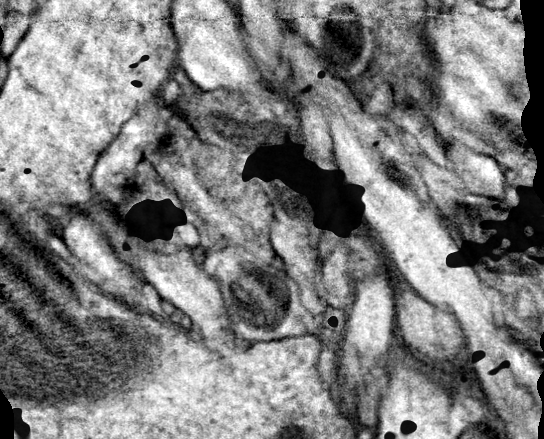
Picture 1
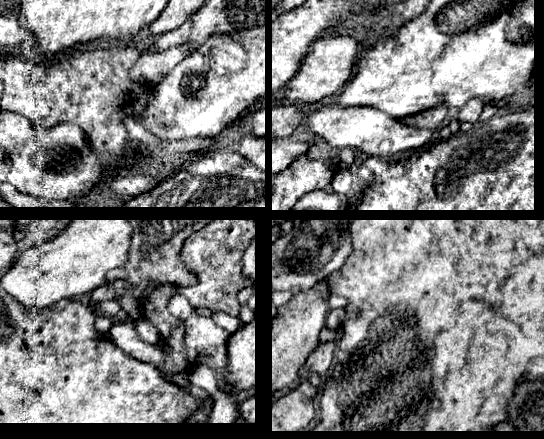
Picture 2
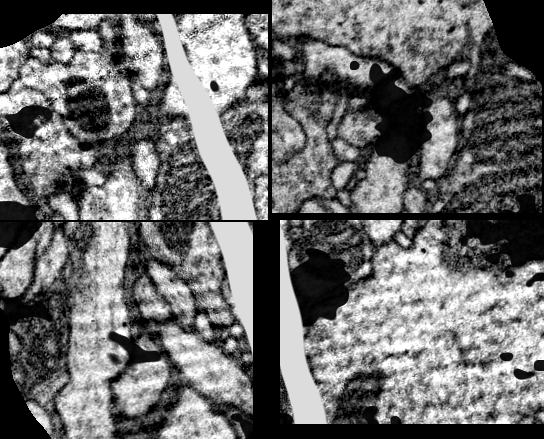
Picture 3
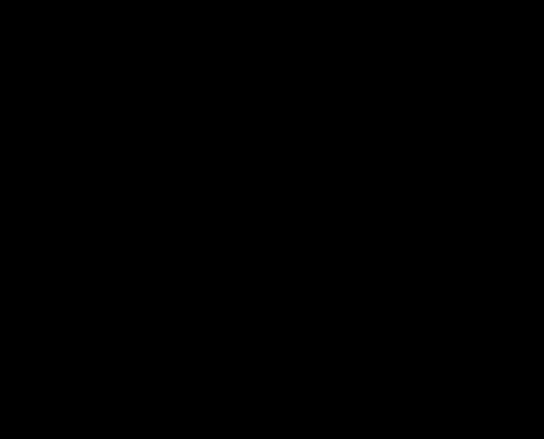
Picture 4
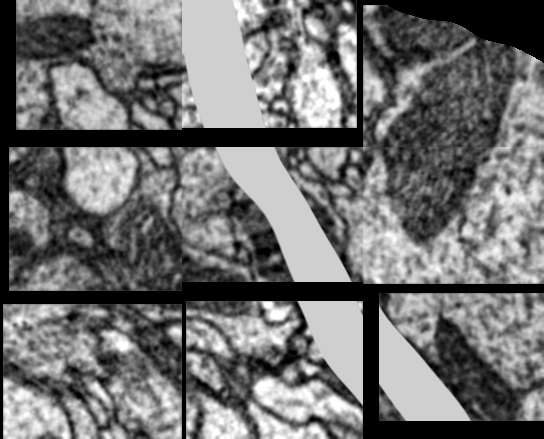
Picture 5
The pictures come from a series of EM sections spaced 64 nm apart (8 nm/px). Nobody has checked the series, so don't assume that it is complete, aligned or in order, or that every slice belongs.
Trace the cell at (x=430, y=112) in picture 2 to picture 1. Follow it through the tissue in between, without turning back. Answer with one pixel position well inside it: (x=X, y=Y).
(x=368, y=395)

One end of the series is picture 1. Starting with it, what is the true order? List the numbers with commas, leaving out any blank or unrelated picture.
1, 3, 2, 5

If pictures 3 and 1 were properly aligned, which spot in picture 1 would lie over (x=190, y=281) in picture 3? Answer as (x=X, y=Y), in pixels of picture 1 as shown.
(x=316, y=261)

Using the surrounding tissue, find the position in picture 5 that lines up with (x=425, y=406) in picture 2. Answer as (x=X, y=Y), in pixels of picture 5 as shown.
(x=489, y=142)

